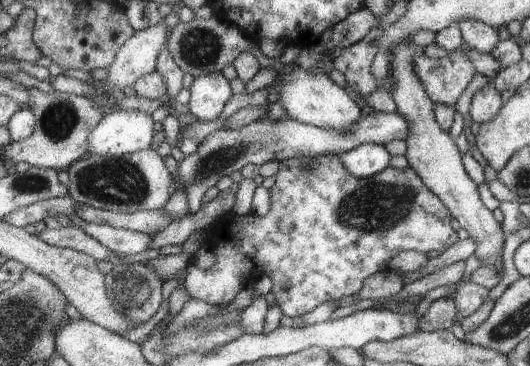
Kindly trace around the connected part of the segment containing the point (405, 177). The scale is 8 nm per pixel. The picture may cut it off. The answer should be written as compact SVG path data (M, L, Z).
M300 155L279 163L276 183L269 190L270 209L264 217L252 213L234 217L230 210L220 219L213 220L211 235L207 240L216 260L206 270L190 263L183 281L189 297L196 297L210 305L224 306L240 293L245 282L269 275L272 280L271 291L282 315L298 317L327 299L342 299L358 293L364 287L363 281L380 272L382 266L397 252L443 251L458 241L458 235L450 225L452 217L447 205L428 189L423 178L410 166L401 169L389 166L375 176L360 178L348 171L339 156L318 155L308 159Z

